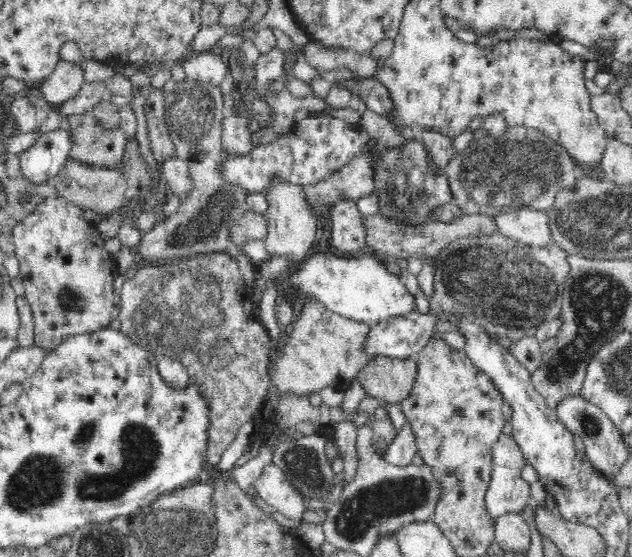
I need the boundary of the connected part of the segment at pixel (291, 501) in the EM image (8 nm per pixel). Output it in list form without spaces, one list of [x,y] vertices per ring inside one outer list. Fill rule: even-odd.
[[[273,463],[265,467],[253,485],[259,497],[273,510],[279,511],[294,523],[302,520],[306,505],[299,491],[286,478],[280,466]]]

